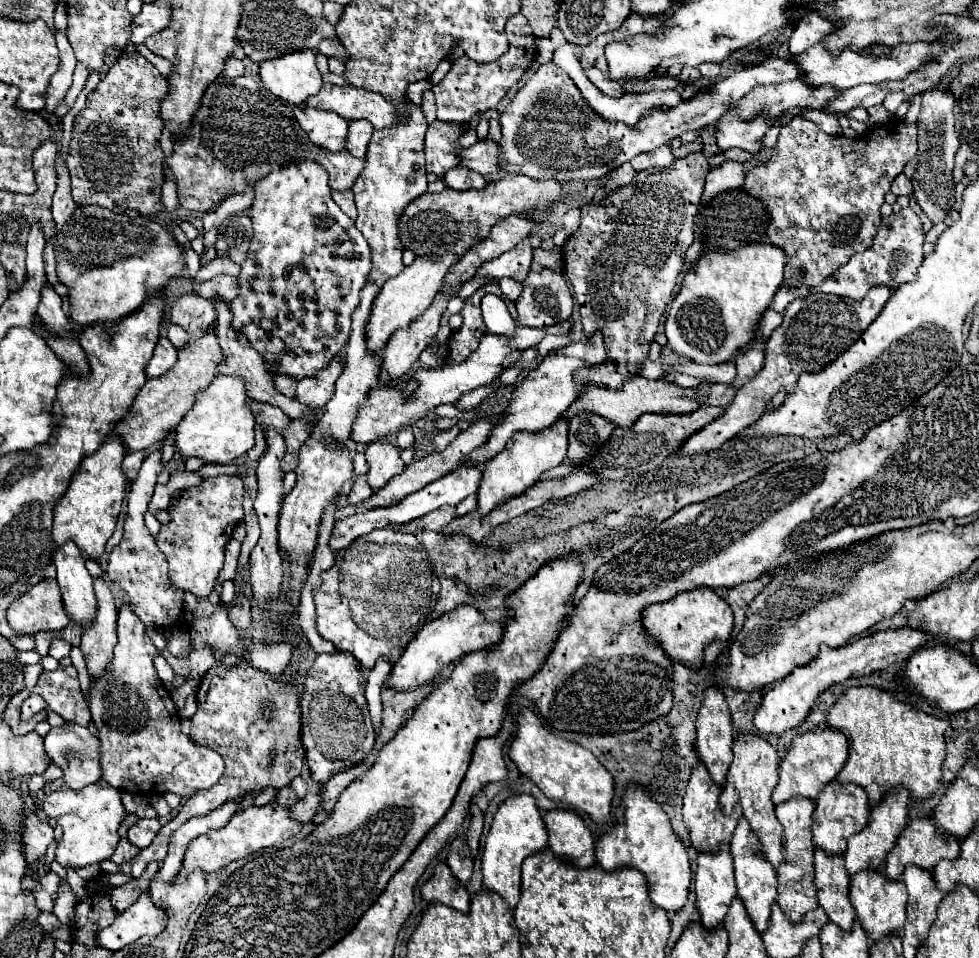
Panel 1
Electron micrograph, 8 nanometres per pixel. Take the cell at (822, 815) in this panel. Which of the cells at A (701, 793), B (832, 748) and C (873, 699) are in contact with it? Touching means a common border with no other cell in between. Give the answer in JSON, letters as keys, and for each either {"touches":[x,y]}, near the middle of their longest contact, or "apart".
{"A":"apart","B":{"touches":[824,787]},"C":{"touches":[858,786]}}

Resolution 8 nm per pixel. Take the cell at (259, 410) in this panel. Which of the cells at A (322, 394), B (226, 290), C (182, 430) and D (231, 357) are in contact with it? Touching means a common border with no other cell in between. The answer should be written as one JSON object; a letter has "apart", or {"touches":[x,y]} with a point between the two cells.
{"A":"apart","B":"apart","C":{"touches":[251,412]},"D":{"touches":[272,405]}}

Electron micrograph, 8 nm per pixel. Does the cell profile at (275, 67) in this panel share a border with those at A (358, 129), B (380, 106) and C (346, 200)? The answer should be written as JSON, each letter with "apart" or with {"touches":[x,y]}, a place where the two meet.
{"A":"apart","B":{"touches":[314,93]},"C":"apart"}

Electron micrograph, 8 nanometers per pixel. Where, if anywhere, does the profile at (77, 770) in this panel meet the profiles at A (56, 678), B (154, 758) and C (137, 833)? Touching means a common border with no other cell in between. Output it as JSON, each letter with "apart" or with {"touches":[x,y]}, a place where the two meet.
{"A":{"touches":[77,723]},"B":{"touches":[99,758]},"C":"apart"}

